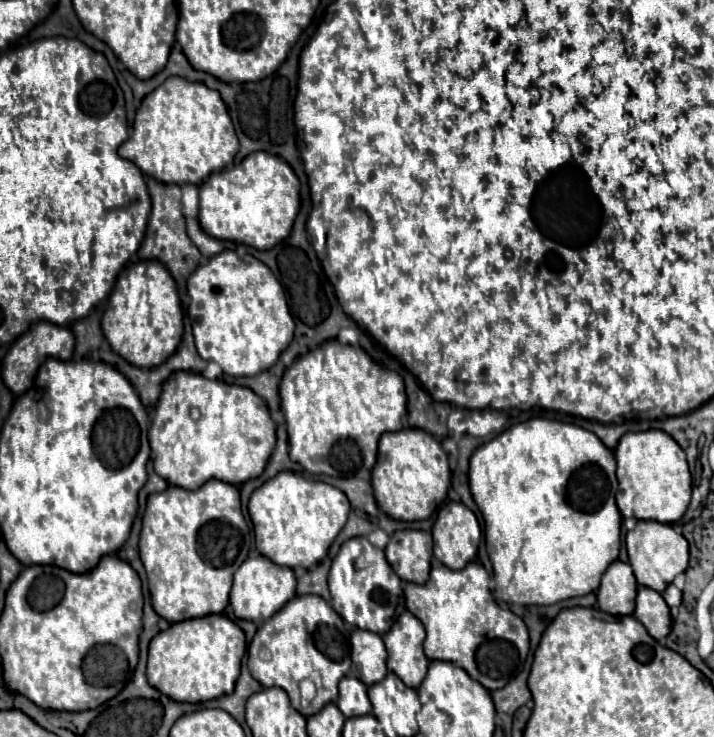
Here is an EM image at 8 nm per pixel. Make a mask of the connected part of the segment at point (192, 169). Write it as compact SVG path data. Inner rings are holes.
M168 78L162 86L158 86L152 94L148 94L134 118L130 138L120 146L120 156L134 162L144 174L164 182L164 184L200 184L214 170L224 168L234 160L238 152L238 138L232 130L232 120L228 118L228 110L216 94L216 90L208 90L204 84L186 82L184 78Z

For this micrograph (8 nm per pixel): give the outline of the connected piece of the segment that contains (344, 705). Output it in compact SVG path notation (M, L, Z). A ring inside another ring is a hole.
M346 676L340 680L340 698L336 704L346 718L372 712L372 704L368 700L368 688L354 676Z

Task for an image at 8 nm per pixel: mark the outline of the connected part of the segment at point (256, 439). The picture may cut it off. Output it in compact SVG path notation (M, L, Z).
M176 372L164 384L148 432L154 472L168 484L196 490L210 478L244 484L258 478L276 444L266 402L250 388L208 380L196 372Z

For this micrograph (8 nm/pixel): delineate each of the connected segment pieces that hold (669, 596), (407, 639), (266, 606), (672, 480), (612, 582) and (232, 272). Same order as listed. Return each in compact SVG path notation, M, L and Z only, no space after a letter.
M674 584L668 586L668 590L664 590L662 596L664 596L664 600L666 600L668 606L680 606L680 602L682 602L682 592Z
M406 610L382 638L388 650L388 668L416 690L428 670L428 658L422 652L424 626Z
M264 556L248 558L234 574L234 586L230 590L230 606L236 614L236 618L252 620L256 624L266 622L276 614L288 600L296 596L296 578L294 572L286 566L276 566L274 562L268 562Z
M662 430L628 432L620 438L614 454L618 462L616 474L620 482L616 504L624 518L674 524L684 516L690 504L692 476L684 450L676 446L676 440L670 434L664 434Z
M620 560L612 562L602 576L602 584L596 592L598 608L608 614L632 614L636 604L636 588L638 582L632 574L630 564Z
M222 252L188 278L192 334L198 354L216 362L228 376L256 376L274 366L294 336L294 320L286 294L266 264L254 256L241 258L236 252Z

